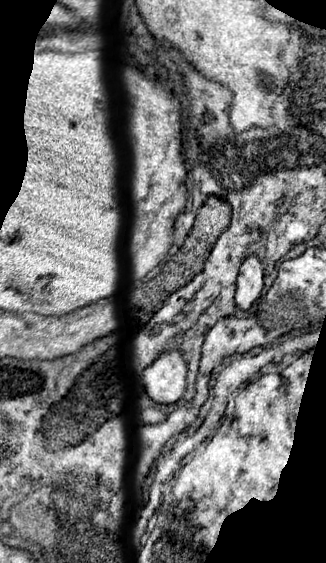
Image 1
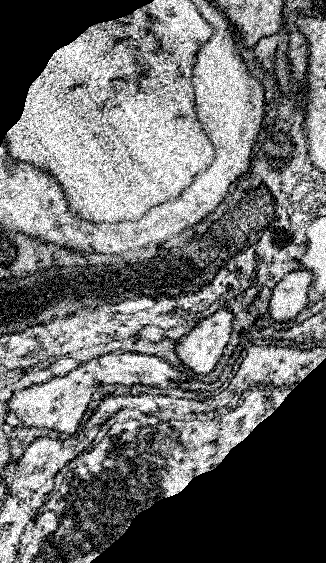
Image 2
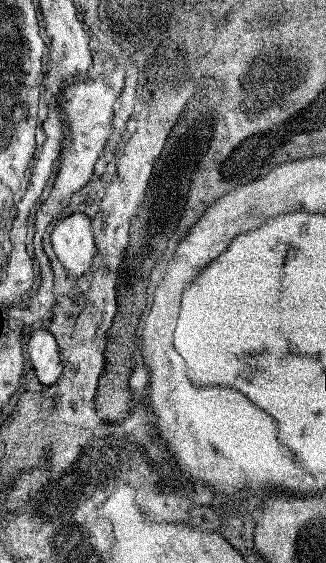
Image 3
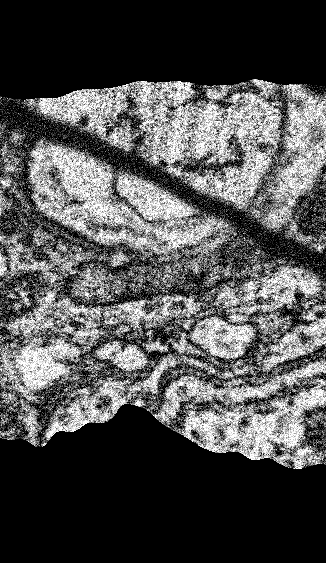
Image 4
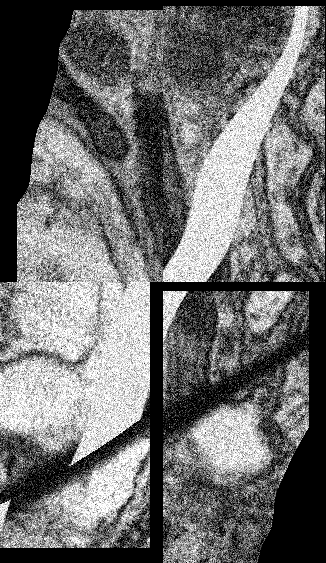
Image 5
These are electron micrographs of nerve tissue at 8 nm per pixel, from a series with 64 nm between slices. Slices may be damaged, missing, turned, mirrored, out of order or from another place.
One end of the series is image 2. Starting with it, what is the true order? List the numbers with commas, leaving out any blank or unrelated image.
2, 5, 4, 3, 1

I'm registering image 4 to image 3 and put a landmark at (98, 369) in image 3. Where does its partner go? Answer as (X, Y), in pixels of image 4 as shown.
(122, 304)

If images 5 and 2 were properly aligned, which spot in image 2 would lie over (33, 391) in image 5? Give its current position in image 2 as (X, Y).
(221, 96)

